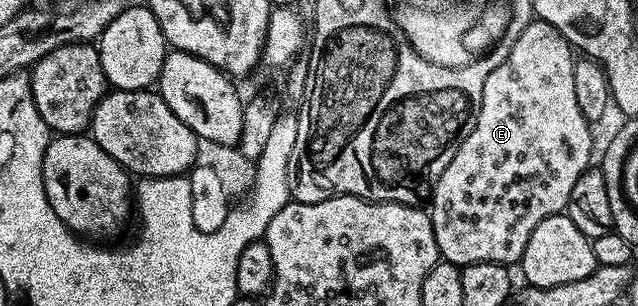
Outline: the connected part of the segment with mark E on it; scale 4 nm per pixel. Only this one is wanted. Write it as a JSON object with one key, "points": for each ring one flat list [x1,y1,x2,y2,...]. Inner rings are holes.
{"points":[[532,20,529,28,525,28,525,32,517,36,509,56,505,56,505,60,501,60,501,64,497,64,497,68,489,72,481,96,481,112,477,116,477,124,473,132,465,136,465,144,457,148,457,156,449,160,449,168,441,172,429,199,433,236,437,240,437,248,442,261,452,262,454,266,460,268,478,262,512,264,511,262,517,261,523,254,524,279,522,281,528,286,537,288,553,288,553,284,570,284,572,280,585,280,585,276,595,271,597,263,593,256,591,239,584,236,581,228,577,228,577,224,573,224,573,220,569,220,564,213,569,204,569,192,573,192,573,184,577,184,577,176,581,176,581,172,585,172,592,165,591,130,593,126,581,112,581,107,577,105,577,95,573,92,573,68,576,61,572,46,565,40,565,36,561,36,561,32,557,32,557,28,553,28,548,22]]}

